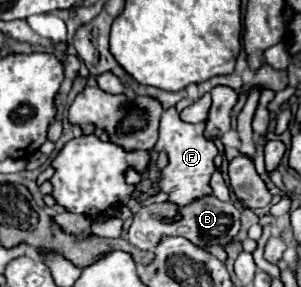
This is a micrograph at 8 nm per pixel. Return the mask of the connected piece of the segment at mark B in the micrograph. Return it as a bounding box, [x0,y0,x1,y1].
[126,195,242,251]

